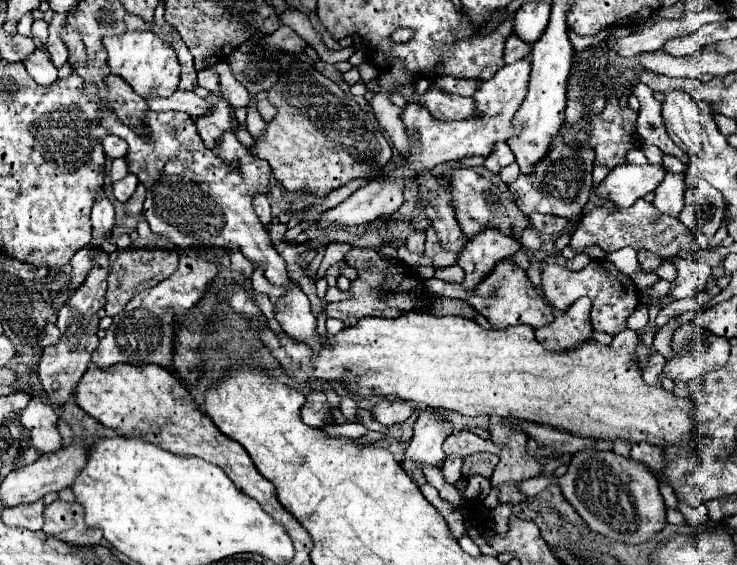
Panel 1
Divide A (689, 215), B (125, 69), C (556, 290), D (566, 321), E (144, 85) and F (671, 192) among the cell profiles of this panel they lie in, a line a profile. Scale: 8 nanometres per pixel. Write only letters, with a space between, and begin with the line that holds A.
A
B E
C
D
F

